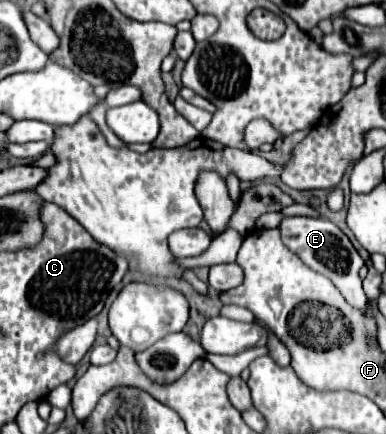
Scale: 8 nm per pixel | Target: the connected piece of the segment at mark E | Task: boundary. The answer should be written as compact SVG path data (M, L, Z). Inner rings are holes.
M290 216L290 218L282 220L280 232L282 232L282 240L286 242L286 246L292 252L296 252L300 256L300 260L306 262L306 266L310 266L318 274L328 276L352 306L356 306L360 310L366 308L368 298L362 290L362 280L358 276L358 270L364 266L364 260L360 258L360 254L356 252L356 248L348 240L348 236L334 222L330 222L326 218Z

